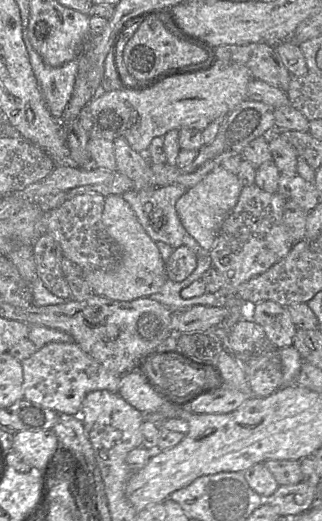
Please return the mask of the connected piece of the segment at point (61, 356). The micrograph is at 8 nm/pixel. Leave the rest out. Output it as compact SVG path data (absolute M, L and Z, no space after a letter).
M51 342L25 359L23 371L23 398L58 413L79 416L84 397L91 391L118 392L121 376L107 370L98 361L73 343Z

